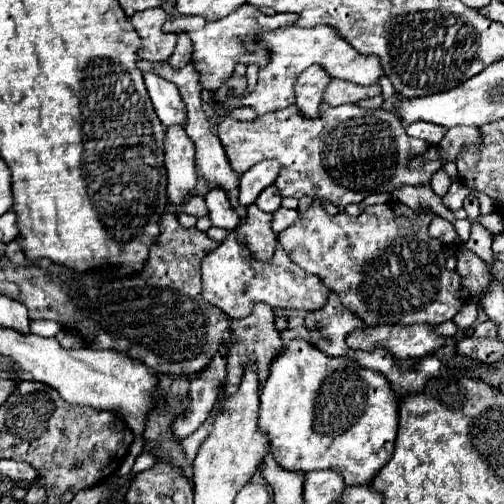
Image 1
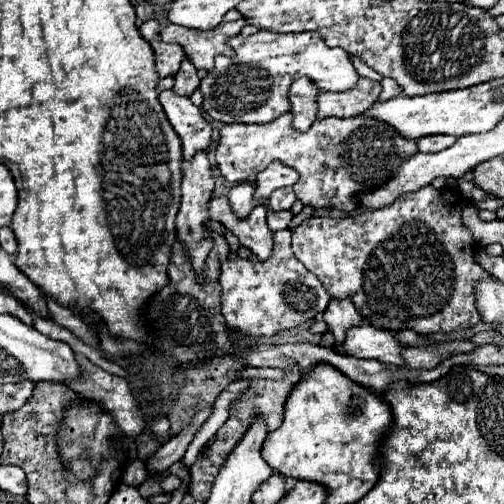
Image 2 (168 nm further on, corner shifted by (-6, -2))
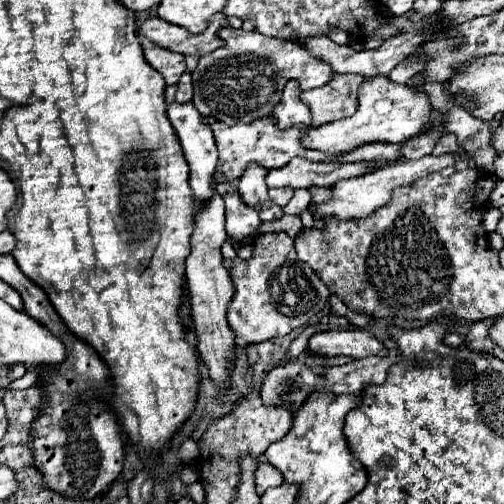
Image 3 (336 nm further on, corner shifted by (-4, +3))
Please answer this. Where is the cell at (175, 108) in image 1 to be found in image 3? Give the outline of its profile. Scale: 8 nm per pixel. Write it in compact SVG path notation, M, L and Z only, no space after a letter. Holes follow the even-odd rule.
M168 103L166 115L178 135L178 141L182 145L184 157L190 165L190 187L196 195L196 199L210 199L212 189L210 189L210 181L218 163L218 153L216 153L216 143L214 143L214 135L212 129L208 127L208 123L204 123L204 117L196 111L196 107L192 103Z

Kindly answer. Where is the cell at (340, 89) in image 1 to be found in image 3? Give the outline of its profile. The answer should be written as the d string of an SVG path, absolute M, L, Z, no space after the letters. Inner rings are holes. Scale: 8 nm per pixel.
M356 73L334 75L334 79L324 87L304 91L300 99L312 111L312 125L320 127L324 123L354 115L358 109L358 91L364 81L366 77Z

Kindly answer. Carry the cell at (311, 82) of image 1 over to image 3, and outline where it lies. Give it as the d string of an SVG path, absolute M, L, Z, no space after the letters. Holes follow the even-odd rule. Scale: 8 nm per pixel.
M296 79L288 81L284 87L284 95L280 99L280 103L274 107L272 117L276 117L276 123L280 129L288 129L292 125L310 125L312 115L306 107L306 103L300 101L300 85Z

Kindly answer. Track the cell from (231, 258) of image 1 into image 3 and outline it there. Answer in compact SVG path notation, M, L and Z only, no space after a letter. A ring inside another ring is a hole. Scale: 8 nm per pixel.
M262 233L254 243L254 251L248 261L244 261L240 257L236 257L232 261L224 259L224 267L230 271L230 277L234 283L234 295L232 295L232 301L228 303L226 317L228 317L230 329L236 335L236 345L240 345L240 347L250 345L250 343L260 343L260 341L266 341L272 337L288 335L292 329L302 327L312 317L316 317L330 299L330 291L316 277L316 273L306 263L296 259L294 239L288 237L286 233Z

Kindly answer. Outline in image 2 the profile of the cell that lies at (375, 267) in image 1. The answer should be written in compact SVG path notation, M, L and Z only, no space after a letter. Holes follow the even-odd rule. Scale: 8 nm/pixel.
M432 184L418 192L402 194L390 208L360 212L346 218L308 218L292 230L294 256L322 282L332 298L348 298L374 328L392 332L412 328L416 332L434 332L438 326L464 330L480 322L474 304L474 284L492 276L476 262L476 242L462 224L462 208L468 200L456 190L436 190Z

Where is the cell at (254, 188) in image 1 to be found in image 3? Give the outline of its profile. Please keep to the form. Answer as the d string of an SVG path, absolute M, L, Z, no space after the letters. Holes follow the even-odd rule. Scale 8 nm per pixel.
M302 157L292 159L280 169L270 169L266 175L266 185L272 187L332 187L336 181L346 177L356 177L372 171L368 163L314 163Z

